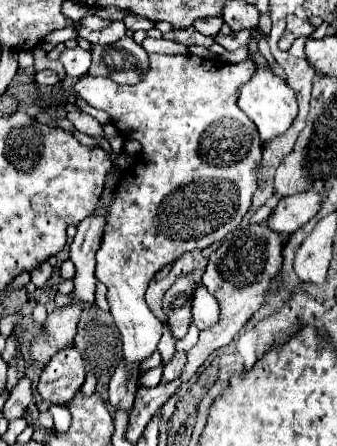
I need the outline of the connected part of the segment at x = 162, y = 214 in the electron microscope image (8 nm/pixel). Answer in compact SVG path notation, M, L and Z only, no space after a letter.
M150 54L150 68L148 68L148 74L144 76L142 82L134 84L134 86L120 86L116 82L112 82L110 78L92 78L92 76L84 76L78 84L76 84L76 92L80 98L84 98L90 106L98 108L98 110L104 110L110 114L112 118L112 124L118 128L118 132L122 136L128 136L128 138L134 138L142 144L142 154L138 158L138 162L132 166L132 170L128 172L128 178L132 180L122 180L118 182L118 188L116 188L116 198L110 206L110 214L106 218L106 228L104 228L104 238L102 238L102 246L100 250L96 252L96 278L98 282L106 284L108 286L108 302L110 302L110 314L122 334L122 342L124 342L124 362L130 370L136 370L136 388L142 388L140 384L140 376L142 376L142 370L140 370L140 364L152 356L152 352L156 350L160 338L162 338L162 332L164 332L164 324L152 314L152 310L148 308L146 300L144 300L144 292L148 288L148 282L156 276L158 270L162 270L164 266L172 264L176 258L180 258L184 252L192 252L192 250L204 250L208 248L210 244L226 238L228 232L236 230L238 224L242 222L244 214L248 212L250 204L252 204L252 194L256 190L256 166L260 164L260 158L262 158L262 146L260 146L260 136L254 123L242 113L238 108L238 94L240 94L240 88L254 76L256 72L256 64L250 62L250 58L246 62L240 62L240 64L230 64L230 62L220 62L220 60L210 60L210 58L198 58L198 56L192 56L192 54L184 54L184 56L172 56L172 54Z

